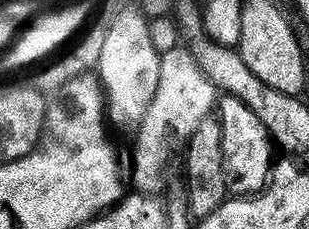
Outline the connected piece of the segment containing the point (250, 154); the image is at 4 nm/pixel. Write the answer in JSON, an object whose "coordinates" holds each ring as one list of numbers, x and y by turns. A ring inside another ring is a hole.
{"coordinates":[[236,98,226,102,230,103,223,105,222,115,220,114,226,189,235,196,249,196,266,187,276,162,276,147,271,140,269,129,263,125,260,117,256,117,256,113,252,113,252,109,248,109,248,105]]}

